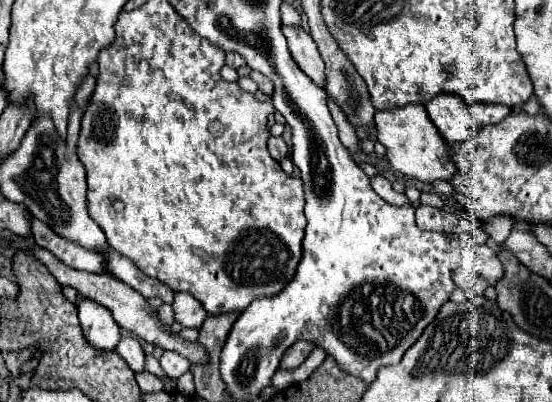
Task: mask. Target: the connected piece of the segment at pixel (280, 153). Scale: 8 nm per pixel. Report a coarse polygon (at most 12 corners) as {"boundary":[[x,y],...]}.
{"boundary":[[282,137],[268,139],[268,151],[276,161],[288,157]]}

